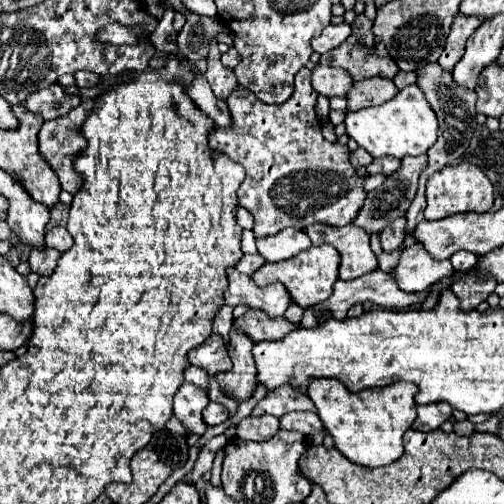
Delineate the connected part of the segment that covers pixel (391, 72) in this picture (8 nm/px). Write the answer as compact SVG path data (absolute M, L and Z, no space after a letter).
M357 15L355 21L351 23L353 33L345 39L345 43L329 53L323 53L319 59L319 65L329 65L329 67L341 67L345 69L353 81L363 81L363 79L371 79L371 77L387 77L393 79L399 69L395 65L395 61L389 57L389 51L385 49L385 45L373 41L373 33L371 33L371 21L365 15Z

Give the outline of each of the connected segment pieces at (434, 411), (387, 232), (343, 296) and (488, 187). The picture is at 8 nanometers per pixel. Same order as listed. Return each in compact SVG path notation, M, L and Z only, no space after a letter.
M445 401L429 403L429 405L417 405L417 421L413 423L413 429L433 431L449 417L451 417L451 405L445 405Z
M397 217L397 221L393 221L393 225L387 225L381 231L381 247L383 251L395 251L403 245L405 239L405 217Z
M375 269L353 281L339 279L333 287L331 297L321 305L313 305L313 309L329 309L329 313L333 313L333 319L345 319L349 307L355 303L371 301L385 309L405 309L427 299L427 295L429 291L405 293L397 289L397 283L389 273Z
M459 163L453 167L445 167L437 173L433 173L427 181L427 209L425 209L425 219L435 221L443 219L455 213L485 213L493 207L495 195L493 195L493 185L487 179L487 175L469 163Z

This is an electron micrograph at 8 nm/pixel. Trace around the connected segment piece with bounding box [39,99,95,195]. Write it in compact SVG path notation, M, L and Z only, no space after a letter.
M87 99L83 101L77 109L73 109L69 115L65 117L59 117L59 119L51 119L51 121L45 121L43 123L43 129L39 133L39 153L41 157L53 167L53 171L59 175L59 181L61 181L61 187L65 191L69 191L71 195L75 195L79 189L81 189L81 177L79 173L75 173L75 167L73 167L73 161L75 157L87 147L87 141L85 137L81 135L81 125L87 117L87 111L93 109L95 105L95 99Z

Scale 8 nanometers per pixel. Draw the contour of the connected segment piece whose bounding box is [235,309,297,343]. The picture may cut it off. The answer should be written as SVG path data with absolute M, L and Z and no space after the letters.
M249 309L243 317L235 319L235 327L245 331L255 343L257 341L277 341L297 329L297 325L289 323L285 317L269 317L259 309Z

